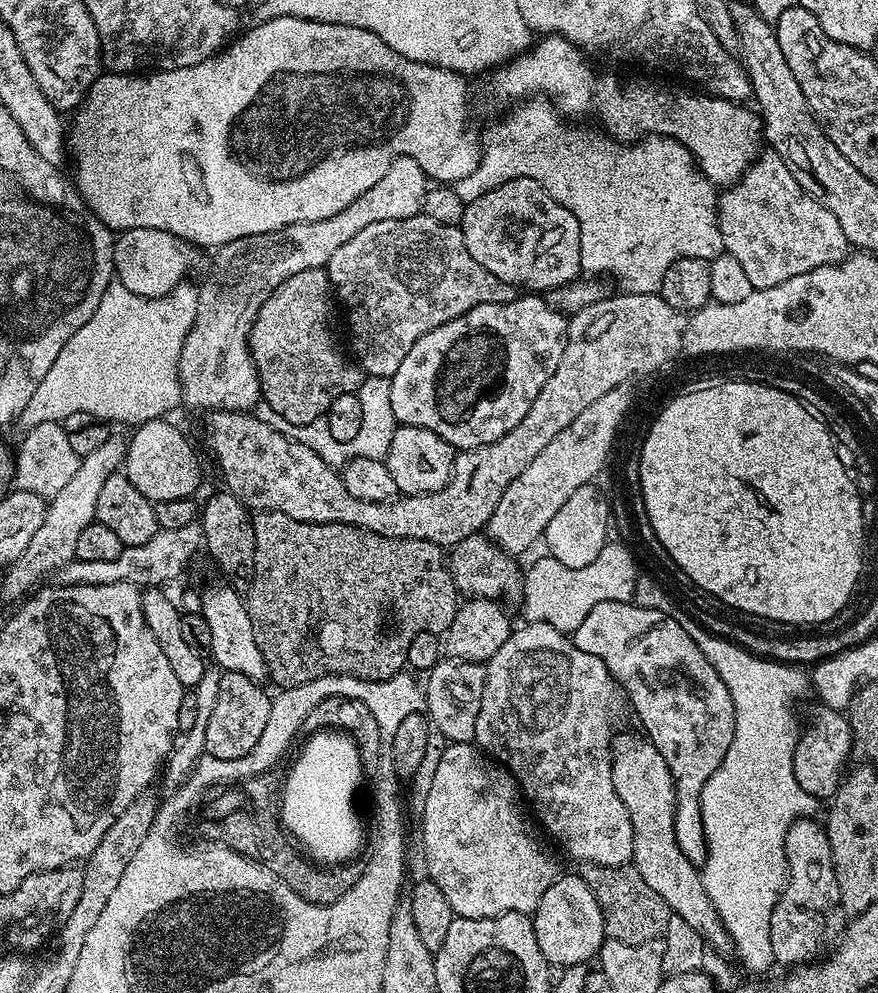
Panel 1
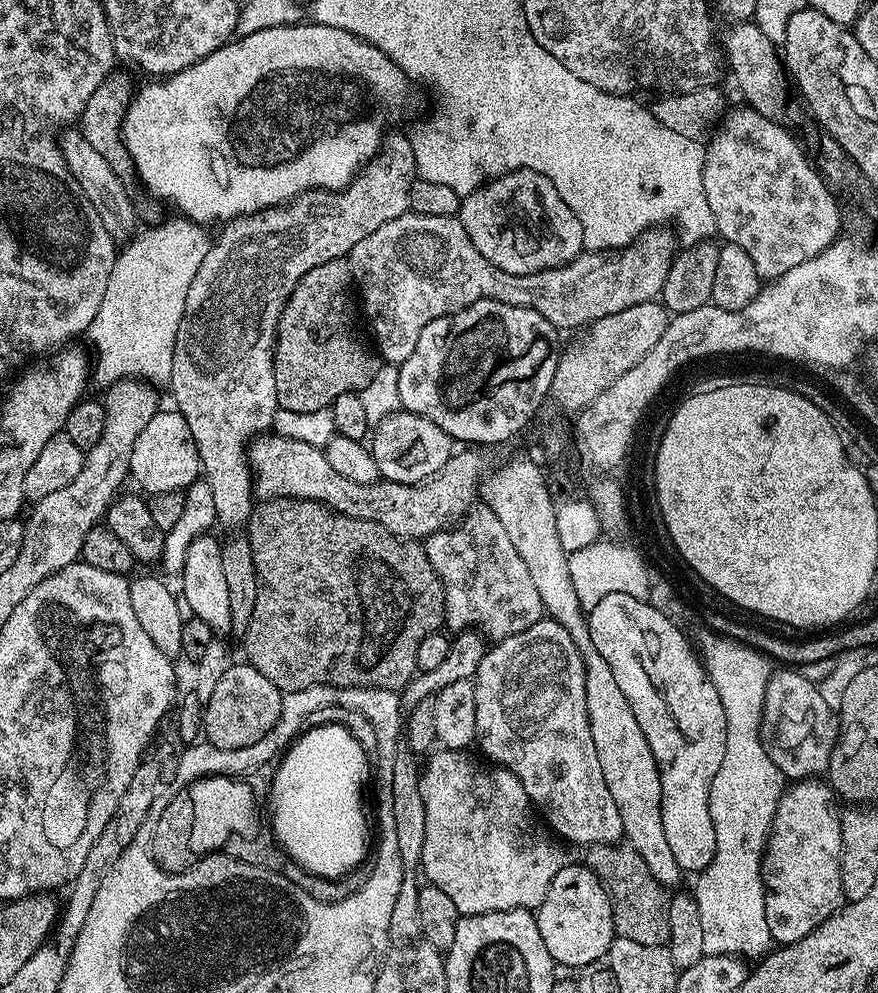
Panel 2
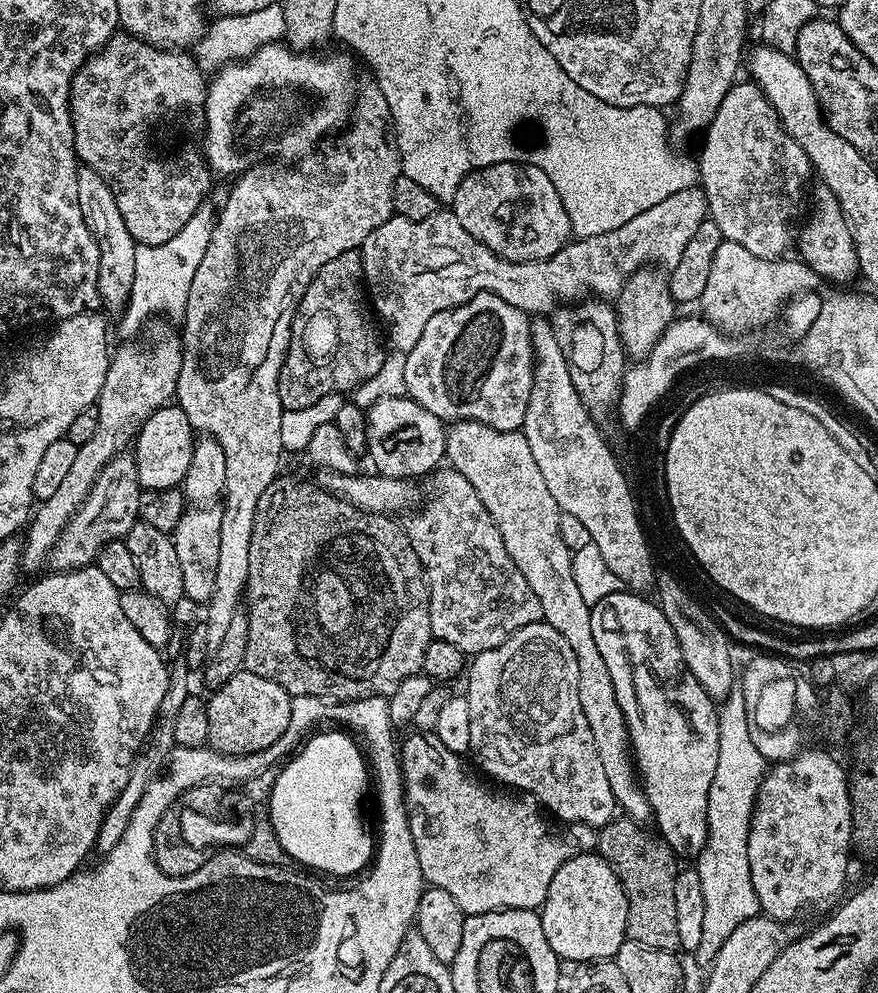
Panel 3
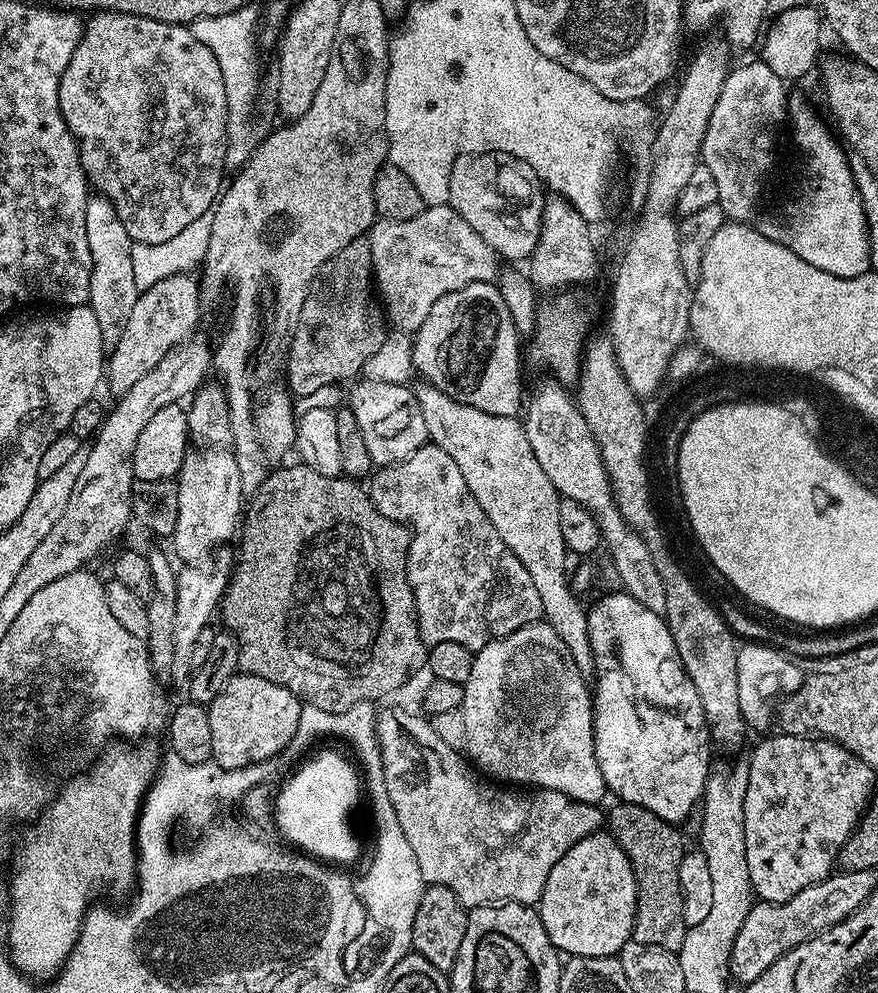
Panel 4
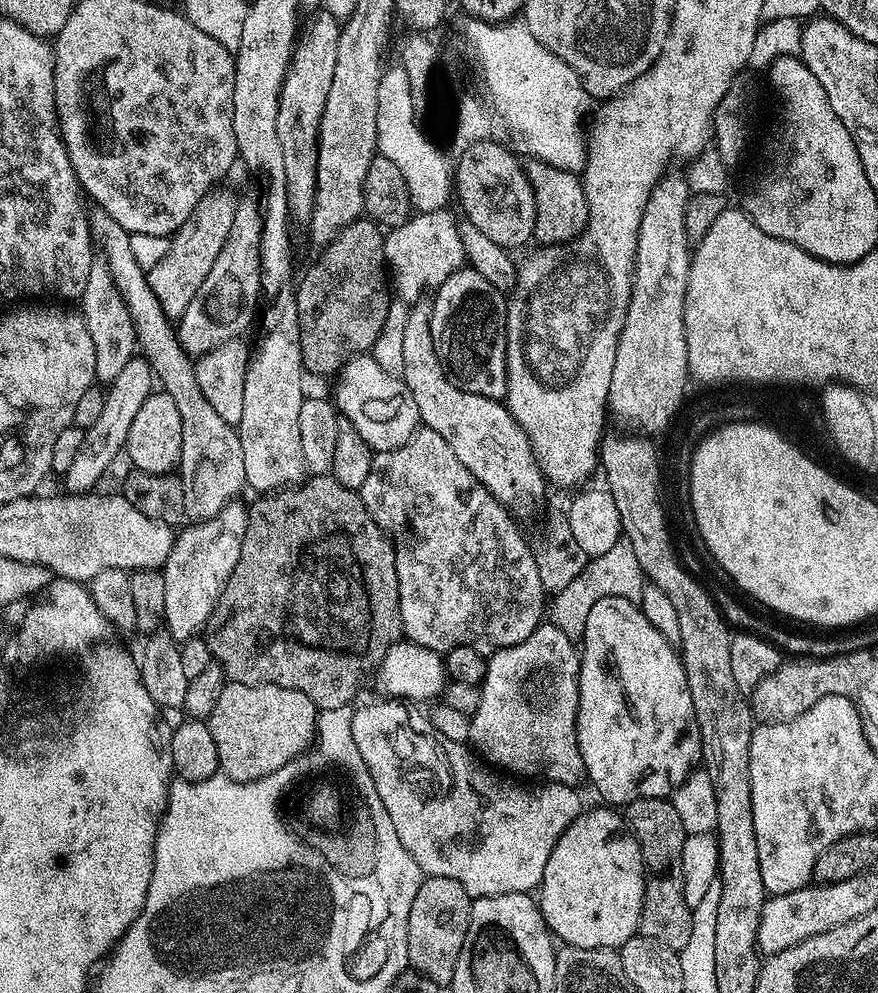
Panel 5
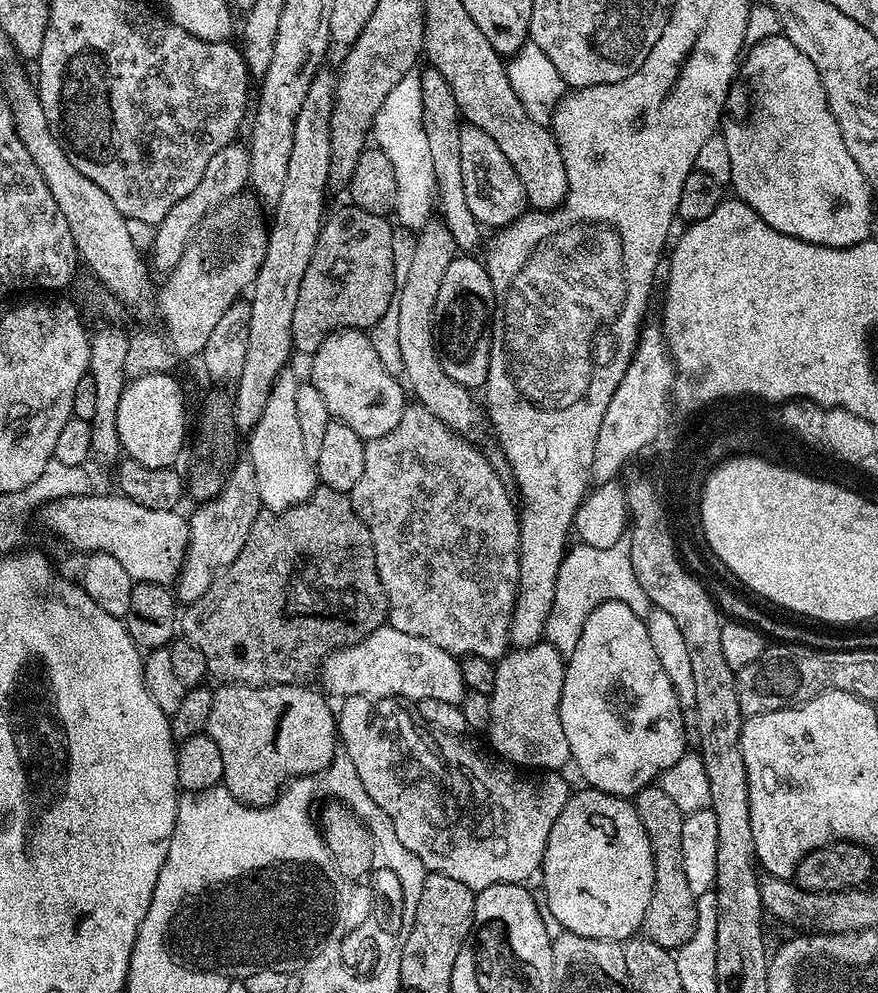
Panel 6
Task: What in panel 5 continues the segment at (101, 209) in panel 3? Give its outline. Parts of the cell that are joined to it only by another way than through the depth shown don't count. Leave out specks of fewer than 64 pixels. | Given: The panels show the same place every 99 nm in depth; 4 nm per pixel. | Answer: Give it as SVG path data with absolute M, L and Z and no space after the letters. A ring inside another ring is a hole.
M93 259L86 290L80 296L78 308L86 322L86 330L90 330L90 342L94 342L96 379L101 385L110 385L114 382L114 378L118 378L120 371L126 367L126 362L130 362L137 355L138 345L132 315L118 286L114 286L110 266L104 259Z

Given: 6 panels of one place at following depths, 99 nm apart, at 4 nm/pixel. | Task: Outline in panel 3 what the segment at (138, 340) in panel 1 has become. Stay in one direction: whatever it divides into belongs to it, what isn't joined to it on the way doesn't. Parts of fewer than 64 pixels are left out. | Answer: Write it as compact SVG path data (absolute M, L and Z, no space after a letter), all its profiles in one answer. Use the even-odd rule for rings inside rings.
M207 203L198 206L194 218L170 238L170 242L161 244L141 244L134 254L134 280L126 307L123 309L124 324L130 331L136 332L155 312L165 312L168 316L179 317L186 306L190 282L194 282L194 270L202 263L202 254L210 246L214 212Z

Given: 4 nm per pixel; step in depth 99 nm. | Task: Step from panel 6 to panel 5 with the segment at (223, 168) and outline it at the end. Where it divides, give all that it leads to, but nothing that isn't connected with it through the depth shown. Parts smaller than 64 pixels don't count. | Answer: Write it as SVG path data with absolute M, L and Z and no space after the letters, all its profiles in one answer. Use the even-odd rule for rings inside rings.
M217 186L207 192L198 202L180 231L171 237L168 252L153 268L147 269L148 285L158 298L162 310L169 318L179 318L190 306L194 294L206 282L206 274L210 274L210 266L218 262L218 254L222 254L222 246L226 246L226 238L230 234L230 226L234 222L237 193L227 192L224 186Z

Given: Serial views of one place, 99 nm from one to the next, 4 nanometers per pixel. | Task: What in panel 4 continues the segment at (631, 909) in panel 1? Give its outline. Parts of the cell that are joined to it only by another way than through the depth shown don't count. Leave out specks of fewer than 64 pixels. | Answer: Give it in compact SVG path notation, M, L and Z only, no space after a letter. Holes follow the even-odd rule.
M623 802L613 805L606 812L606 828L630 858L636 879L636 921L632 927L632 939L639 944L679 953L682 942L690 934L682 910L682 886L678 882L678 866L682 866L686 851L680 837L681 829L642 806Z

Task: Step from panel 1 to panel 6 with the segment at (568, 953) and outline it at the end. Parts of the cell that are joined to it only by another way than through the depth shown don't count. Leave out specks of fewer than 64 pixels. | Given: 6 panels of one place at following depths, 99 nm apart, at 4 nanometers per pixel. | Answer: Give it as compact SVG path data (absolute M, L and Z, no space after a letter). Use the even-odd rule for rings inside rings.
M591 786L581 789L581 792L573 791L569 795L566 806L562 806L562 814L558 814L558 822L554 822L550 830L542 865L543 903L547 915L551 919L553 916L563 931L582 934L582 938L624 942L641 931L646 906L650 906L650 894L654 890L654 858L650 838L646 838L646 830L631 799L611 796Z

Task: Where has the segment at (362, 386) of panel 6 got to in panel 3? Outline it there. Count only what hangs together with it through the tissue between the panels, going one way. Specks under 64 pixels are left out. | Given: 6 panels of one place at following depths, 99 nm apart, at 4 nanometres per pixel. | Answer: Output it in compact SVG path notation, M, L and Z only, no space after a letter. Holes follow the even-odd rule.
M407 395L378 398L366 408L367 453L372 454L372 464L382 476L393 476L399 480L416 478L431 473L445 459L442 421L430 414L418 402L409 400Z

